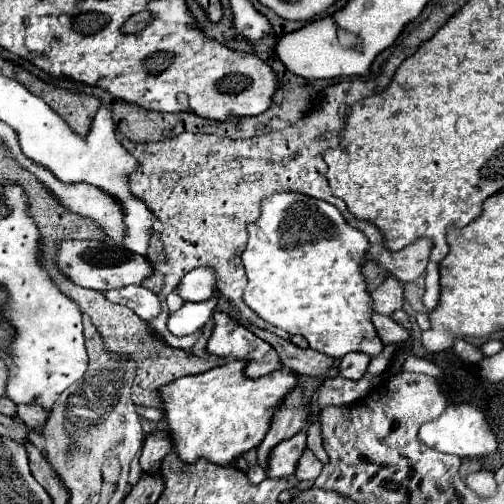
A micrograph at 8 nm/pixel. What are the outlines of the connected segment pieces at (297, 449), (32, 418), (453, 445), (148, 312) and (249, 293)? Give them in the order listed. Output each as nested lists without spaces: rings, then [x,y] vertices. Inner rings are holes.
[[[302,429],[294,437],[280,441],[268,457],[268,477],[290,477],[296,471],[296,463],[306,449],[306,431]]]
[[[30,403],[30,405],[16,405],[16,417],[30,429],[46,423],[48,413],[42,411],[42,407],[36,407],[34,403]]]
[[[460,403],[456,407],[448,407],[444,411],[444,415],[440,415],[440,419],[434,419],[434,421],[428,421],[420,427],[420,433],[418,433],[418,439],[440,451],[440,453],[450,453],[450,455],[456,455],[460,459],[464,457],[484,457],[484,455],[490,455],[496,451],[496,437],[484,417],[484,413],[470,405],[470,403]]]
[[[142,285],[110,289],[110,291],[104,291],[104,297],[116,305],[130,307],[144,321],[148,321],[150,317],[156,317],[160,313],[160,301],[158,301],[156,293],[152,293],[150,289],[146,289]]]
[[[282,191],[262,199],[260,217],[248,225],[248,245],[242,253],[248,285],[244,289],[244,301],[264,321],[286,329],[290,335],[302,335],[308,339],[310,349],[316,349],[332,359],[342,359],[350,351],[362,351],[370,357],[382,353],[380,339],[370,321],[372,299],[360,273],[368,239],[364,233],[350,227],[340,211],[320,199]]]

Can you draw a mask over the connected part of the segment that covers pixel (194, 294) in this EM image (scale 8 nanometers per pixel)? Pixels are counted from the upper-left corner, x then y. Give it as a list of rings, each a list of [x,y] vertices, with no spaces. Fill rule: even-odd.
[[[196,267],[196,271],[190,271],[182,277],[176,291],[184,301],[198,303],[210,299],[216,293],[216,283],[212,283],[212,271],[208,271],[208,267]]]

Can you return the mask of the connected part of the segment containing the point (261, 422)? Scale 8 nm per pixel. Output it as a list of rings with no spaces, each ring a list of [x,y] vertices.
[[[228,361],[224,365],[212,367],[200,375],[192,377],[180,377],[168,385],[162,385],[158,389],[164,409],[164,421],[166,431],[172,439],[172,451],[180,457],[184,463],[196,463],[198,459],[206,459],[210,463],[218,465],[230,465],[236,457],[242,453],[258,447],[268,433],[270,419],[280,407],[280,401],[284,401],[284,395],[288,389],[296,385],[296,375],[292,371],[276,371],[276,375],[266,375],[260,379],[244,379],[244,363],[240,361]]]

